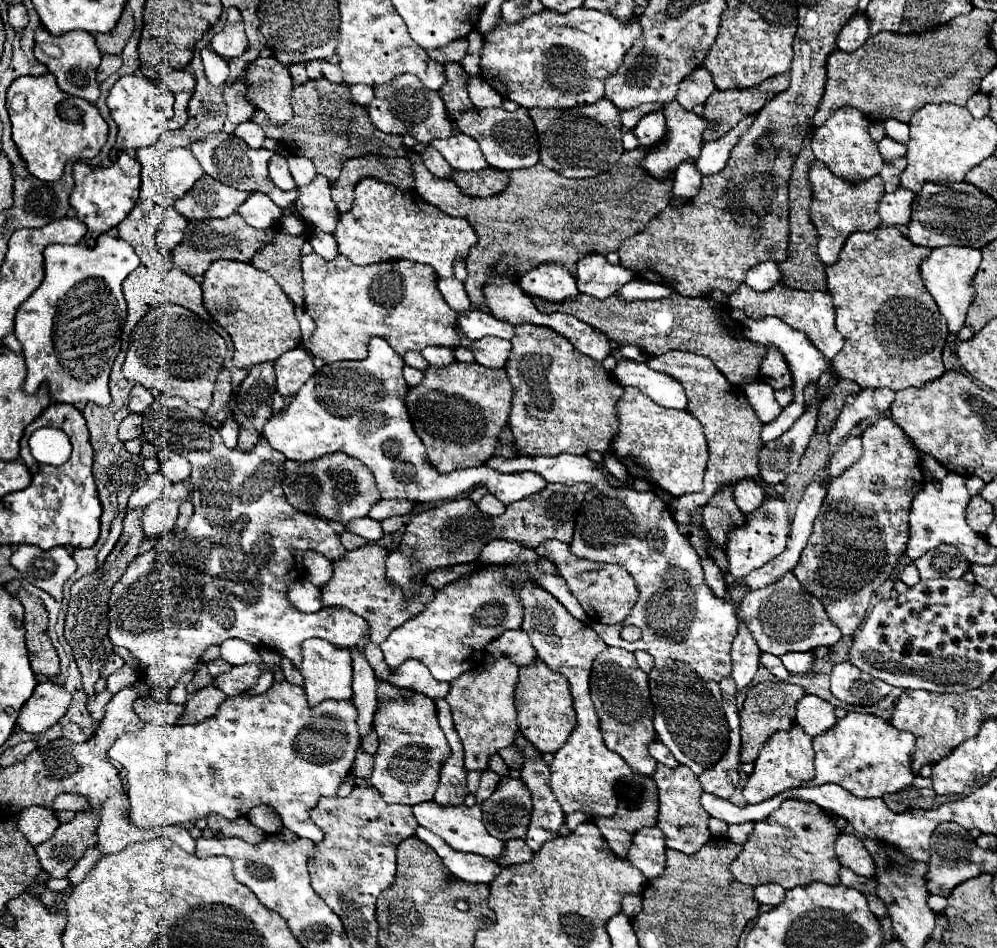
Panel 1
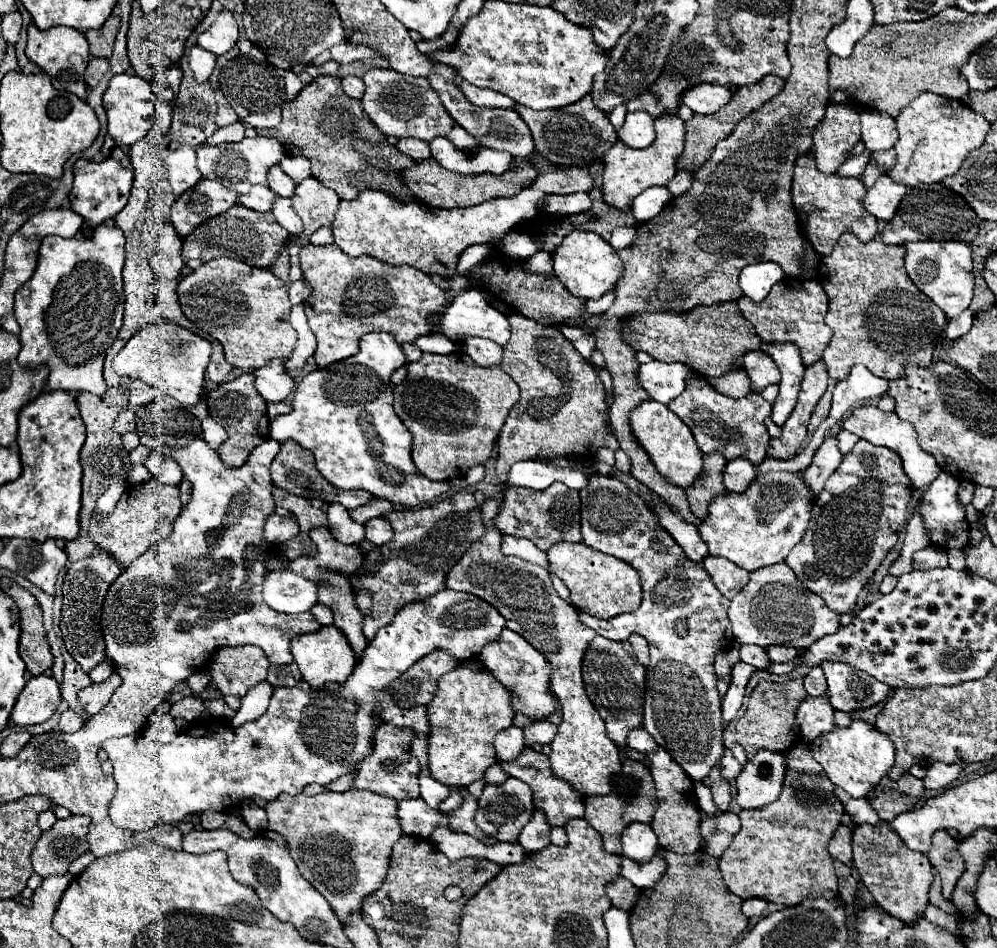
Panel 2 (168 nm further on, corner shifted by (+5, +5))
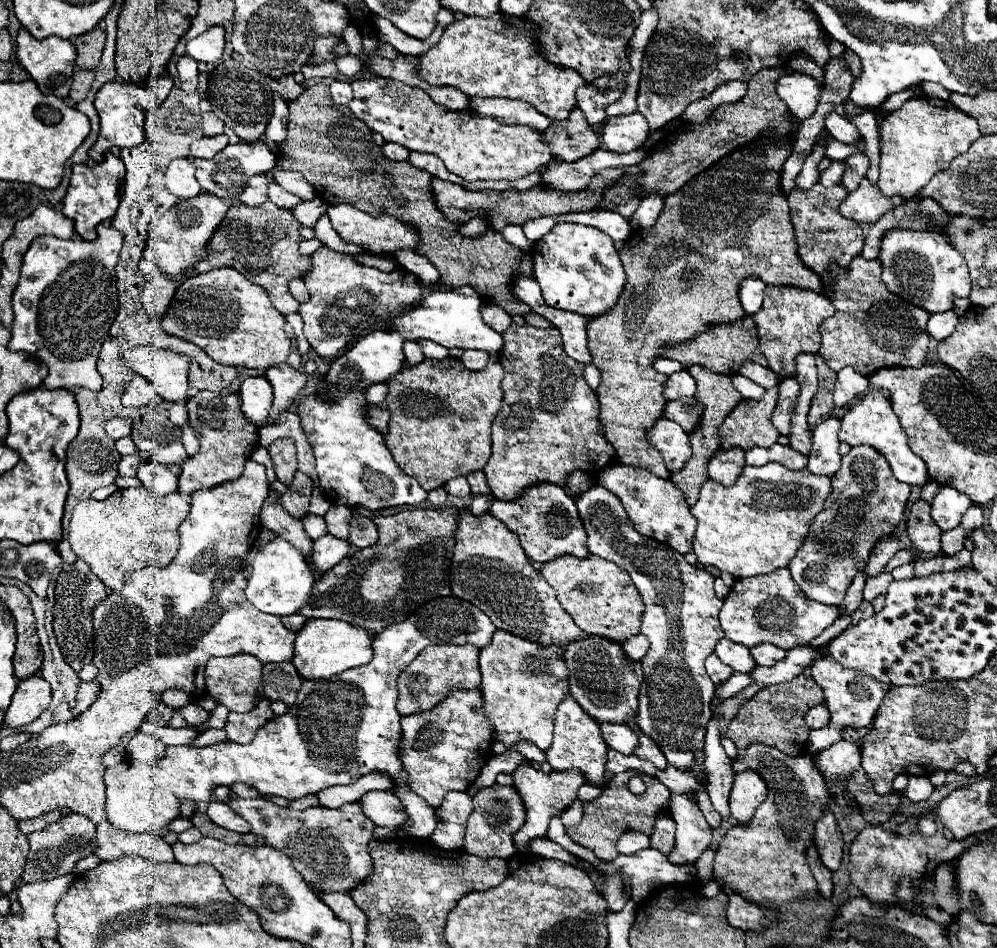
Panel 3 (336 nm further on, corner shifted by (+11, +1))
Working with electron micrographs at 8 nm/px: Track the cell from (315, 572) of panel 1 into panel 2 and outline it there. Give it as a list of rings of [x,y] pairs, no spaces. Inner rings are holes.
[[[273,487],[272,494],[277,507],[285,507],[291,513],[295,513],[295,517],[299,521],[299,527],[301,527],[299,535],[303,535],[305,539],[309,539],[309,531],[313,527],[319,527],[321,523],[327,523],[327,513],[321,511],[321,509],[315,509],[307,499],[291,495],[291,493],[285,493],[279,487]]]

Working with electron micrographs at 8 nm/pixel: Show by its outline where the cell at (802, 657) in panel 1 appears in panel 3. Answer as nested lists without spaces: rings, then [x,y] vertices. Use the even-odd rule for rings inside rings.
[[[765,643],[765,645],[757,645],[757,647],[753,647],[753,649],[751,649],[751,655],[753,655],[753,659],[757,661],[757,665],[773,667],[773,663],[777,663],[777,661],[785,659],[787,651],[777,649],[777,647],[773,647],[773,645]]]

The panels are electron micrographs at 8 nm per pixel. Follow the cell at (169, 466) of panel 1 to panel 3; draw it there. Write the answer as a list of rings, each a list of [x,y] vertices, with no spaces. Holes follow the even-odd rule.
[[[145,459],[139,465],[137,477],[155,495],[169,495],[169,493],[177,491],[177,473],[151,459]]]

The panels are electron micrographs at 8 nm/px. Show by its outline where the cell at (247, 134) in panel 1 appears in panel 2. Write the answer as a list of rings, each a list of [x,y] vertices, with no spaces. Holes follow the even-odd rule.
[[[237,121],[237,123],[233,123],[233,125],[229,125],[229,127],[223,127],[223,129],[217,129],[211,137],[207,137],[205,139],[205,145],[223,145],[223,143],[237,143],[237,141],[241,141],[245,135],[243,135],[243,131],[245,131],[245,123],[241,123],[241,121]]]

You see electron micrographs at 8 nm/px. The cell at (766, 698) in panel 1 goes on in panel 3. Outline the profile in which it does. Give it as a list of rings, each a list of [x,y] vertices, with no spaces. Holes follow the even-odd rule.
[[[799,675],[797,679],[781,685],[781,687],[763,687],[759,693],[755,693],[751,699],[747,699],[737,717],[729,723],[727,727],[727,737],[737,745],[739,755],[745,755],[745,749],[753,743],[765,743],[771,745],[787,755],[801,755],[805,753],[807,747],[807,737],[809,737],[809,727],[801,719],[795,719],[795,713],[805,715],[813,705],[823,703],[823,691],[821,687],[813,681],[807,679],[805,675]]]

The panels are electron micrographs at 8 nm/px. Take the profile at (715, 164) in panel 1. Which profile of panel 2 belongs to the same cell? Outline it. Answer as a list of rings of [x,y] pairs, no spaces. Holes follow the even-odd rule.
[[[679,171],[665,187],[669,189],[671,197],[679,197],[691,187],[691,183],[693,183],[693,175],[689,171]]]

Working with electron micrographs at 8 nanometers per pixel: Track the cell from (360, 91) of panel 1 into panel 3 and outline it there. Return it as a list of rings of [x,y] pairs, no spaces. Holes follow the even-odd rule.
[[[335,79],[329,87],[331,87],[331,97],[333,97],[335,103],[347,105],[347,103],[353,99],[353,89],[351,89],[351,83],[349,83],[349,81],[339,81],[339,79]]]

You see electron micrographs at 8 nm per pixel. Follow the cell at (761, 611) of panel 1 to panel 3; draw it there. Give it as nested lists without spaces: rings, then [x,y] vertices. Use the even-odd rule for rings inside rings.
[[[781,567],[769,575],[737,579],[725,605],[719,613],[721,627],[725,635],[745,647],[755,647],[759,643],[771,643],[779,649],[789,651],[795,645],[807,645],[819,637],[835,619],[839,617],[837,607],[823,605],[809,599],[791,579],[789,569]]]

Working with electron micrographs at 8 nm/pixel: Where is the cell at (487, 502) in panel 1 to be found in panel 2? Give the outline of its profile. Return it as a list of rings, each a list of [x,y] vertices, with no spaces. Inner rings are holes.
[[[487,499],[481,513],[485,533],[481,539],[471,543],[467,553],[447,575],[447,587],[455,591],[465,591],[481,597],[505,617],[507,629],[523,635],[535,649],[539,649],[547,661],[553,665],[551,687],[561,703],[561,723],[559,731],[551,743],[551,767],[559,779],[573,785],[579,797],[607,795],[611,791],[611,777],[621,773],[621,759],[617,745],[607,737],[605,723],[597,709],[589,703],[581,679],[581,659],[585,647],[597,635],[591,627],[583,625],[579,611],[563,601],[553,589],[551,575],[547,569],[531,565],[519,557],[507,557],[501,553],[503,535],[493,525],[493,517],[499,511],[499,501]]]

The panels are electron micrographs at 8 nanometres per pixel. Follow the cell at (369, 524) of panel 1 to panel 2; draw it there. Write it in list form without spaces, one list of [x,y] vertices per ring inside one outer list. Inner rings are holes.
[[[341,503],[329,505],[327,515],[329,515],[327,527],[329,527],[331,535],[333,535],[339,543],[343,543],[343,545],[359,545],[361,541],[365,541],[365,529],[363,529],[363,525],[355,523],[355,521],[349,517],[347,509],[345,509]]]

